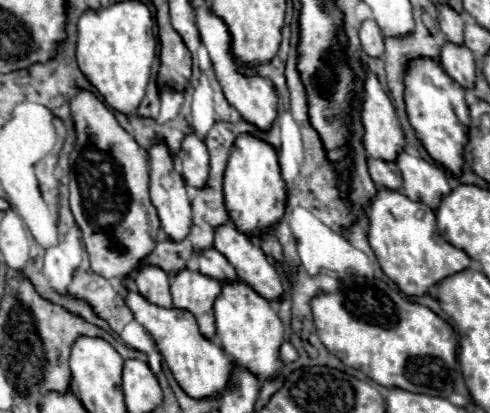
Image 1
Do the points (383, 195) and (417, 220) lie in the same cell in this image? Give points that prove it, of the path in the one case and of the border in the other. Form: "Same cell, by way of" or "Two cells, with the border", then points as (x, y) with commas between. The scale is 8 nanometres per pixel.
Same cell, by way of (384, 218), (401, 227)

